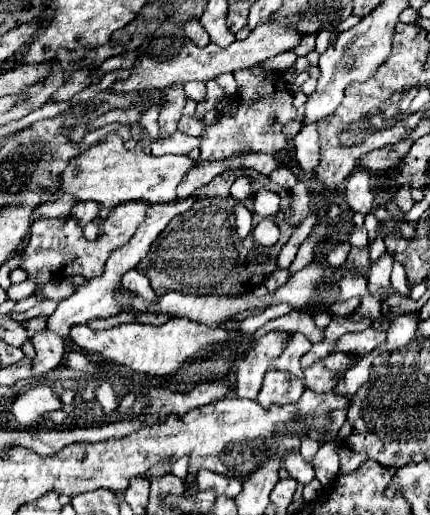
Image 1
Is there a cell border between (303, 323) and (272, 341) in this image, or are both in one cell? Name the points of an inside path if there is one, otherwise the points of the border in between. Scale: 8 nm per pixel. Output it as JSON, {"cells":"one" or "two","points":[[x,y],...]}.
{"cells":"two","points":[[252,344],[256,344],[265,334],[267,334],[267,332],[273,330],[291,333]]}

